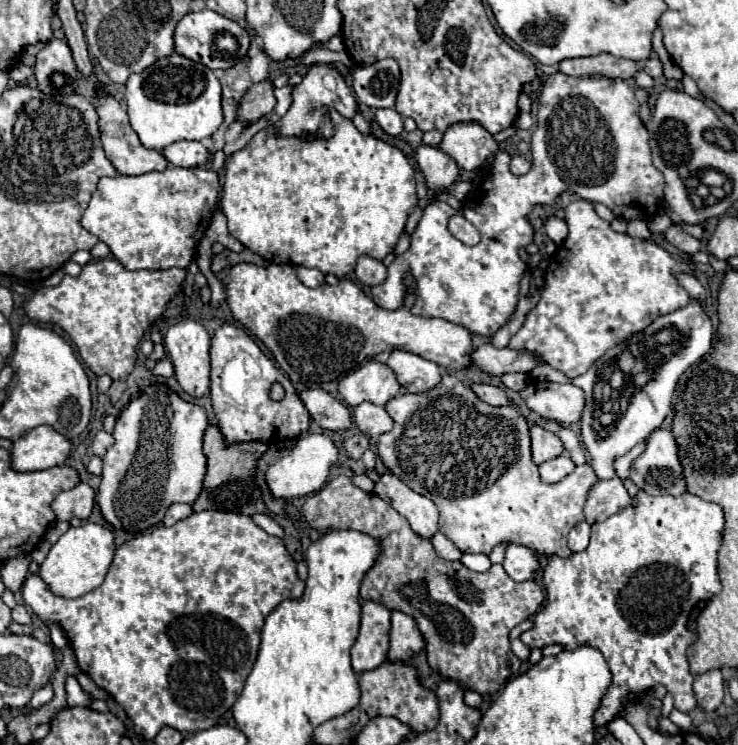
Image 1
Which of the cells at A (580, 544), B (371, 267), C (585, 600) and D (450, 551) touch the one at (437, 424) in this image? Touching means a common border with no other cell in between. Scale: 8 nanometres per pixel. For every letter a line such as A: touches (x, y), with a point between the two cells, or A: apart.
A: touches (568, 536)
B: apart
C: touches (559, 556)
D: touches (451, 541)

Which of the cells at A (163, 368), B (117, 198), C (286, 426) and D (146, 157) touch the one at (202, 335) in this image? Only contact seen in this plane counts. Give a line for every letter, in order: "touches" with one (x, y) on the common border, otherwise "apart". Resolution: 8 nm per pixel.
A: touches (172, 363)
B: apart
C: touches (210, 365)
D: apart

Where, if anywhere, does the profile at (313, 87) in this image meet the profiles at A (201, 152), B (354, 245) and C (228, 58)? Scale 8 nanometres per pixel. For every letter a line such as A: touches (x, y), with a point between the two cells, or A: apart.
A: apart
B: touches (290, 136)
C: apart

